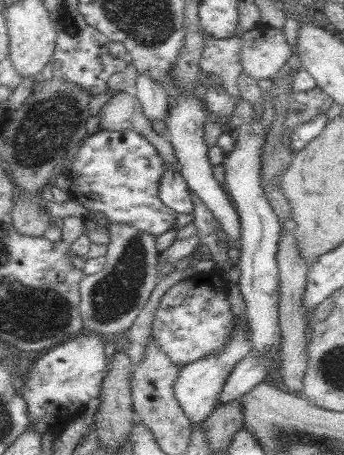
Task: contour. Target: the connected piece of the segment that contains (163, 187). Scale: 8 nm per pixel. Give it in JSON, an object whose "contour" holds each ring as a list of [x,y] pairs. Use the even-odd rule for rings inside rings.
{"contour":[[[164,164],[165,170],[158,186],[158,195],[162,203],[178,213],[193,213],[191,191],[180,173]]]}

